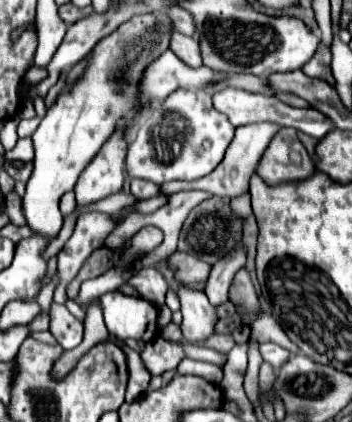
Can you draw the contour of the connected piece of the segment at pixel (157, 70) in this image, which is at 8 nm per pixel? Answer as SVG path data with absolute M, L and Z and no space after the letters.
M165 51L157 61L153 61L145 75L143 75L143 95L141 105L151 103L161 105L165 97L177 89L205 89L213 85L217 79L217 73L209 67L187 67L173 51Z

